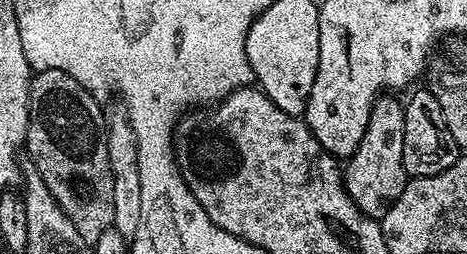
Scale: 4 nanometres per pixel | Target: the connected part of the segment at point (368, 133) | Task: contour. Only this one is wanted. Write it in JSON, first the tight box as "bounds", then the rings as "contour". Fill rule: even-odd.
{"bounds":[345,97,409,219],"contour":[[[386,97],[376,100],[369,115],[369,123],[365,127],[365,135],[357,151],[345,165],[347,190],[353,203],[366,217],[376,219],[382,218],[387,208],[399,198],[409,180],[403,162],[405,151],[404,102],[398,101],[395,97]]]}

